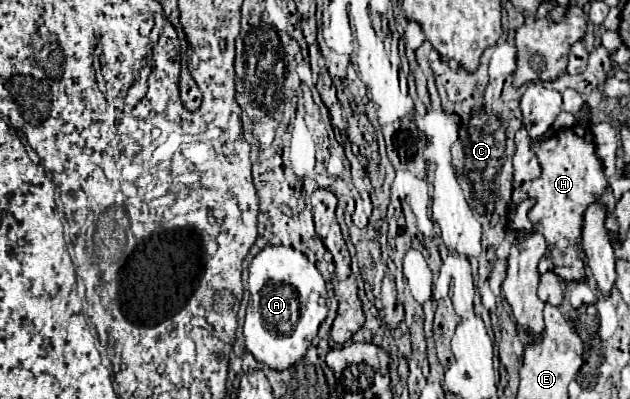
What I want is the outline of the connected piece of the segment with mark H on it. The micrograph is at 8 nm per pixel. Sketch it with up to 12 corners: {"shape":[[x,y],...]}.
{"shape":[[588,126],[532,142],[534,198],[548,250],[540,274],[584,278],[582,212],[606,190]]}

